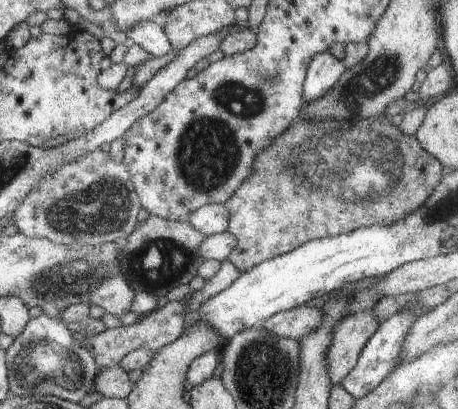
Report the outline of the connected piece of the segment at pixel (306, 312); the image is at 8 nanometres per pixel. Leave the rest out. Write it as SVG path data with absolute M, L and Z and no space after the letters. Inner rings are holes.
M297 306L267 318L262 324L262 330L271 335L299 341L322 324L324 313L323 308Z

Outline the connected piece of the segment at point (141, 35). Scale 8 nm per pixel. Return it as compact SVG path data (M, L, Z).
M158 20L138 22L136 26L131 26L125 35L132 40L132 44L138 44L155 57L165 55L172 48Z

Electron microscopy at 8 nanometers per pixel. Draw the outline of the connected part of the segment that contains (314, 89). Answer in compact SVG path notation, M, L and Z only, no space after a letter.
M327 50L315 54L307 66L303 84L306 102L320 98L327 90L330 90L346 69L343 61Z

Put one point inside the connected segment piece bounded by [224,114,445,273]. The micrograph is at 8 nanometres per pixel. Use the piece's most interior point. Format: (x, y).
(318, 179)

